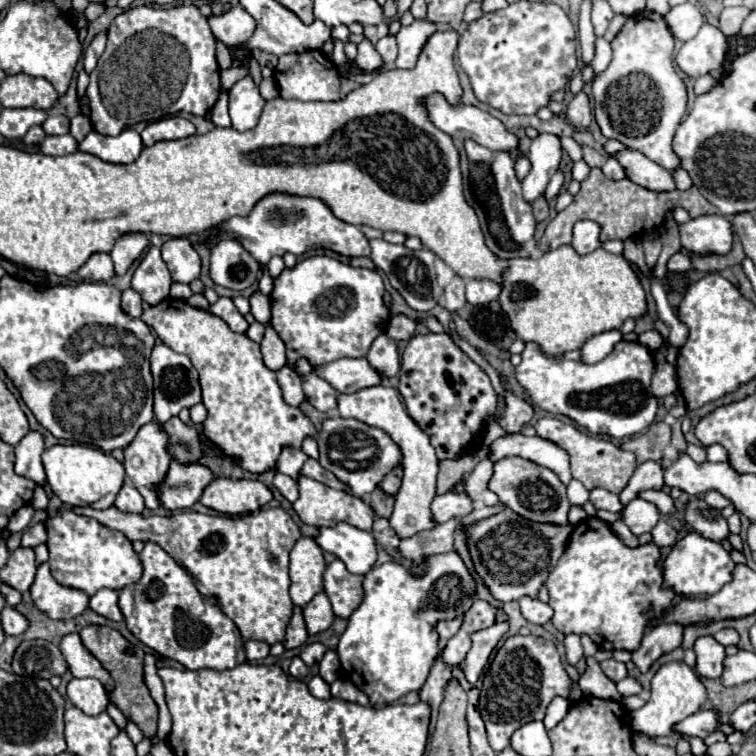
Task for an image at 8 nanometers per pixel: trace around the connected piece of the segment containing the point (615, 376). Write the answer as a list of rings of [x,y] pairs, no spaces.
[[[621,340],[605,360],[593,366],[581,364],[579,360],[565,360],[561,356],[549,356],[535,342],[527,342],[521,356],[523,360],[517,366],[517,382],[527,390],[533,404],[549,414],[567,416],[575,424],[587,428],[593,434],[607,434],[613,438],[639,434],[655,420],[657,398],[651,394],[651,376],[655,372],[655,360],[653,360],[653,354],[647,348],[643,348],[639,342]]]

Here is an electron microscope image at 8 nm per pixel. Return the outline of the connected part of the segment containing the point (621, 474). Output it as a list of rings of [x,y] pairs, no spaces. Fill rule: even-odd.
[[[545,416],[545,418],[539,418],[537,424],[535,424],[535,430],[541,438],[547,438],[555,444],[559,444],[561,448],[565,448],[571,456],[571,474],[575,480],[583,482],[583,486],[587,490],[593,490],[593,488],[605,488],[613,494],[619,494],[625,486],[627,486],[627,480],[631,478],[631,472],[635,470],[635,454],[631,452],[625,452],[617,446],[613,446],[609,440],[599,440],[599,438],[591,438],[583,432],[579,432],[573,424],[565,424],[553,416]]]

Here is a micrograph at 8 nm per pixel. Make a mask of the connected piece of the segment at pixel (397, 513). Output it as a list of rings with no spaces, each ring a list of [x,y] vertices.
[[[371,386],[363,388],[353,394],[339,394],[337,396],[337,410],[343,418],[355,418],[361,420],[369,426],[381,428],[387,432],[401,448],[403,452],[403,484],[399,494],[395,496],[395,508],[389,518],[391,528],[399,538],[411,538],[413,534],[433,528],[435,522],[431,520],[431,510],[429,504],[435,498],[435,478],[439,472],[439,460],[435,456],[435,448],[431,448],[431,442],[427,440],[427,434],[407,416],[407,410],[399,398],[399,392],[395,388],[387,386]]]

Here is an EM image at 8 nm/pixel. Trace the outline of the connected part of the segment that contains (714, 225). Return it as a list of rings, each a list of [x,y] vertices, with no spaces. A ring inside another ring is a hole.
[[[703,214],[679,224],[681,244],[691,254],[727,254],[733,242],[731,222],[721,214]]]

